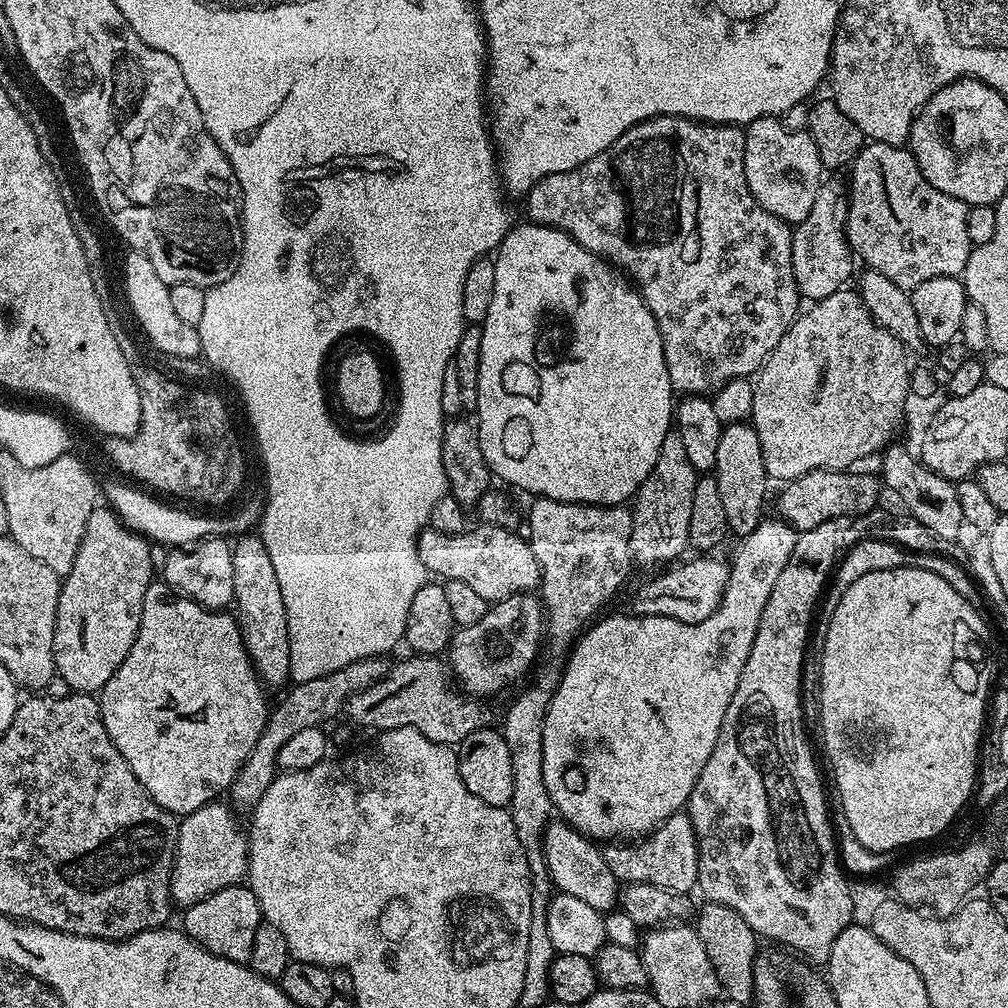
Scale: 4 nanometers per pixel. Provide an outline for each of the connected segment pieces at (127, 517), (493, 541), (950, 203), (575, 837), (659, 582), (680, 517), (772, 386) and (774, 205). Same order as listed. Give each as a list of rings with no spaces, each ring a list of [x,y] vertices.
[[[108,480],[104,484],[103,481],[102,492],[103,495],[105,492],[108,498],[109,507],[113,508],[119,514],[120,520],[137,535],[141,535],[153,543],[167,544],[172,548],[191,547],[209,536],[218,538],[230,534],[234,534],[233,536],[243,535],[253,531],[259,525],[263,516],[263,503],[259,499],[250,499],[243,506],[242,511],[228,518],[206,518],[168,506],[158,501],[161,499],[150,495],[147,491],[125,481],[122,482]]]
[[[480,522],[477,525],[477,528],[469,527],[453,536],[442,534],[431,526],[425,527],[416,537],[416,556],[422,562],[425,573],[432,575],[433,572],[436,575],[433,577],[444,582],[450,580],[466,582],[466,586],[471,586],[481,598],[489,602],[510,598],[519,592],[532,592],[540,582],[540,567],[538,558],[534,558],[534,550],[529,546],[527,539],[521,533],[519,536],[512,528],[499,528],[497,524],[487,522]]]
[[[875,142],[865,143],[864,147],[860,149],[860,152],[850,165],[850,173],[851,172],[852,188],[850,184],[846,192],[848,220],[844,223],[844,234],[848,238],[848,247],[852,249],[853,253],[855,253],[859,259],[861,256],[861,258],[868,263],[865,265],[867,265],[871,271],[877,272],[878,274],[886,274],[886,278],[890,278],[890,282],[894,282],[905,290],[914,289],[930,278],[938,278],[939,276],[959,277],[961,273],[963,273],[966,262],[970,258],[974,247],[970,242],[970,234],[966,234],[966,218],[968,217],[969,205],[964,204],[958,198],[950,198],[946,194],[942,194],[942,190],[930,186],[930,182],[926,182],[922,170],[916,168],[916,159],[907,147],[897,146],[895,144],[877,144]]]
[[[553,819],[544,831],[544,861],[548,867],[548,877],[557,893],[574,898],[582,898],[589,906],[594,906],[602,914],[608,914],[612,907],[622,900],[622,885],[610,874],[603,851],[588,837],[576,831],[563,819]]]
[[[704,554],[696,558],[700,560],[685,559],[669,570],[663,571],[666,573],[637,590],[636,597],[632,600],[631,611],[637,616],[674,618],[687,624],[697,624],[710,618],[710,614],[714,614],[714,610],[718,610],[722,602],[730,571],[727,563],[711,560],[712,558],[711,555]]]
[[[675,430],[668,431],[666,438],[662,438],[662,450],[658,450],[658,462],[654,462],[654,470],[650,470],[646,482],[642,482],[636,491],[631,505],[630,550],[637,565],[668,566],[679,561],[685,555],[684,551],[689,551],[690,502],[694,499],[697,479],[698,474],[694,466],[690,466],[690,458],[686,455],[682,434]]]
[[[841,290],[830,294],[830,298],[822,298],[811,305],[812,308],[801,311],[797,315],[796,321],[782,334],[782,342],[774,346],[774,350],[766,358],[766,362],[760,367],[758,375],[755,377],[752,389],[754,390],[754,406],[750,423],[758,434],[758,442],[762,442],[762,458],[768,471],[769,477],[773,481],[782,480],[789,482],[798,479],[808,471],[819,468],[844,470],[844,460],[853,463],[858,458],[875,456],[883,453],[889,444],[893,443],[896,431],[900,428],[900,419],[904,416],[904,403],[910,400],[908,391],[908,378],[910,375],[910,363],[904,355],[906,349],[903,344],[890,335],[882,326],[874,322],[874,318],[866,310],[866,306],[861,302],[859,295],[855,291]]]
[[[763,116],[750,122],[743,129],[744,181],[753,201],[770,214],[784,220],[789,226],[795,226],[810,214],[814,198],[822,183],[822,165],[818,158],[818,146],[808,137],[807,131],[795,132],[784,124],[783,119]]]

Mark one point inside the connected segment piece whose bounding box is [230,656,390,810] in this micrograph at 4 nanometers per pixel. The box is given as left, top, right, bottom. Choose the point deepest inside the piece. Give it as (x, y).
(308, 705)

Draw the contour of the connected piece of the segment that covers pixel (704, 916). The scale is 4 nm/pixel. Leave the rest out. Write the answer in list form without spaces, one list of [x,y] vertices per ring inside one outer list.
[[[711,902],[703,906],[705,908],[694,921],[694,927],[698,938],[702,938],[702,946],[706,946],[706,958],[710,958],[710,966],[714,966],[721,993],[742,1006],[751,1005],[754,994],[754,966],[758,955],[756,931],[748,925],[746,918],[742,918],[742,914],[738,914],[738,910],[730,910],[730,906]]]

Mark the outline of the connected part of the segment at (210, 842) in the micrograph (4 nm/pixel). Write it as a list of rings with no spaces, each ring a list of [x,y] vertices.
[[[224,802],[202,806],[179,821],[170,890],[173,905],[181,909],[194,902],[202,902],[202,898],[210,898],[210,894],[239,884],[247,877],[248,837],[245,825],[236,821],[237,813],[227,803],[220,803]]]

